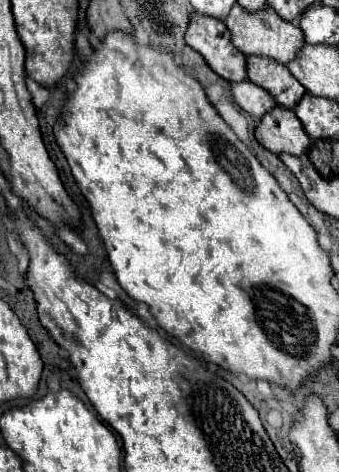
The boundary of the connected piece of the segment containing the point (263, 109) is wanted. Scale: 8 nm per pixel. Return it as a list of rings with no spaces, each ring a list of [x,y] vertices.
[[[250,81],[232,83],[230,87],[232,87],[232,95],[234,95],[234,101],[238,103],[238,107],[244,109],[254,119],[262,119],[262,115],[270,113],[270,109],[276,107],[274,99],[270,99],[270,95],[264,89],[256,87]]]

